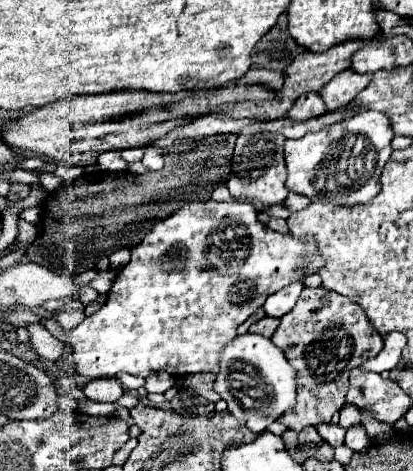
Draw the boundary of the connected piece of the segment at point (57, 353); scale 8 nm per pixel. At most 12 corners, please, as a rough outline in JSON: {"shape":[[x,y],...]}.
{"shape":[[40,323],[30,327],[34,351],[44,359],[62,359],[62,343]]}

